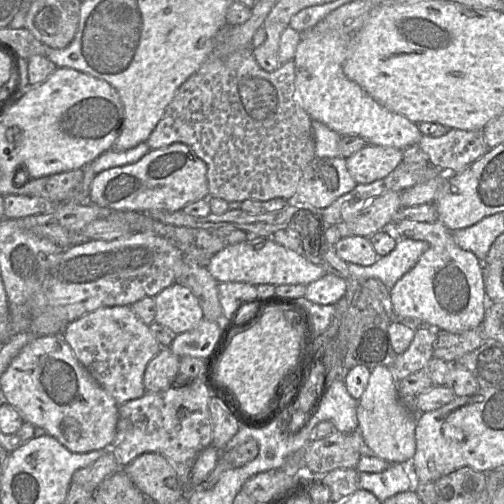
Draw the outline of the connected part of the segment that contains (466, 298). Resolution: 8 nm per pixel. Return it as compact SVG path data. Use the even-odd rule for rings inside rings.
M410 220L391 223L384 230L391 231L397 239L408 238L429 244L416 265L390 289L392 311L396 316L417 318L434 330L454 334L481 325L487 308L484 264L472 252L456 244L452 231L439 221L428 223Z

